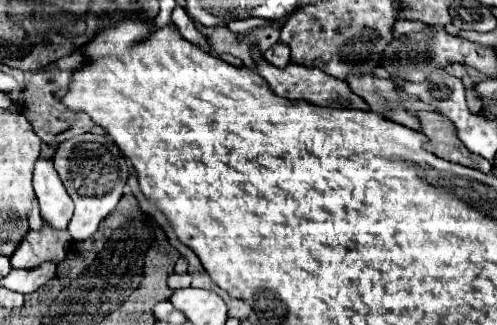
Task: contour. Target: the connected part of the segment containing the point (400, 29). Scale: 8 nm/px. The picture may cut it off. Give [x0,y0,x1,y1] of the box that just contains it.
[393,21,425,35]

